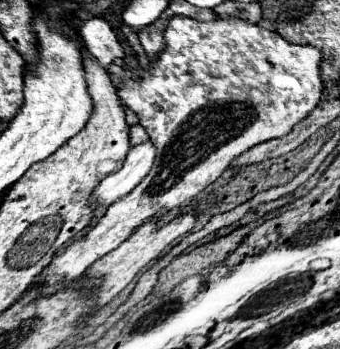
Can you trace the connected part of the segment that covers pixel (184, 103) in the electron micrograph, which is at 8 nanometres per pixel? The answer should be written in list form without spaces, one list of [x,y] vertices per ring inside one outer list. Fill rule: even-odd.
[[[172,17],[164,31],[164,39],[166,49],[156,61],[150,61],[150,71],[110,65],[110,75],[122,81],[118,91],[122,103],[140,117],[140,125],[156,145],[154,165],[150,173],[138,183],[138,187],[122,197],[122,201],[110,205],[106,215],[82,239],[70,243],[64,253],[56,255],[52,263],[36,277],[30,289],[40,285],[40,295],[44,297],[52,295],[54,291],[62,291],[72,281],[80,279],[96,259],[114,251],[140,225],[154,221],[166,211],[194,199],[200,191],[214,183],[238,155],[258,143],[290,133],[292,127],[300,123],[322,97],[322,51],[314,49],[312,45],[288,43],[276,31],[250,25],[242,19],[234,21],[232,17],[216,19],[210,23],[202,23],[190,17]]]

